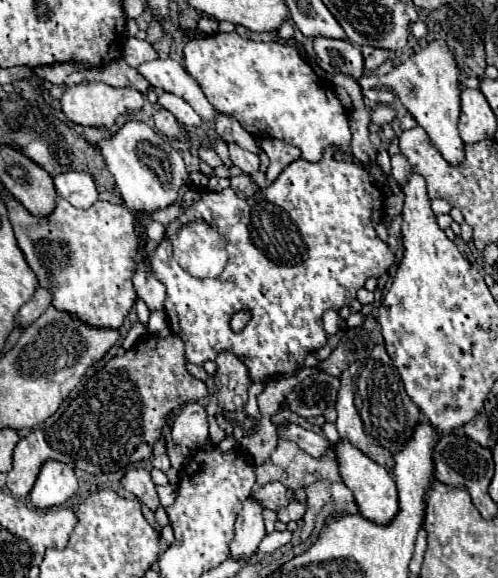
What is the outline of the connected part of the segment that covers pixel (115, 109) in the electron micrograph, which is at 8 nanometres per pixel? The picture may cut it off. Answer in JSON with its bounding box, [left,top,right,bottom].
[61,83,145,129]

